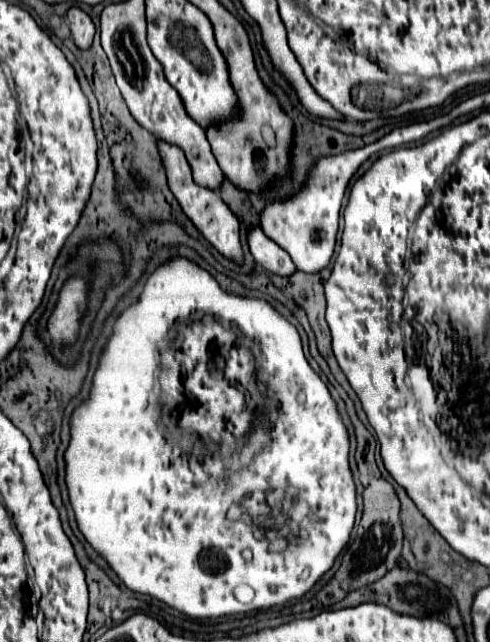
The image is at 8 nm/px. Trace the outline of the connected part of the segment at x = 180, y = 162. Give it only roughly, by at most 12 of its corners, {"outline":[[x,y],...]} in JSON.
{"outline":[[159,142],[169,188],[199,234],[243,264],[239,220],[197,186],[177,146]]}

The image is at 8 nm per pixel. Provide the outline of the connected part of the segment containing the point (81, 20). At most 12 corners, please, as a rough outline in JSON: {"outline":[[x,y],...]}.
{"outline":[[69,8],[71,38],[89,50],[95,36],[93,20],[81,8]]}

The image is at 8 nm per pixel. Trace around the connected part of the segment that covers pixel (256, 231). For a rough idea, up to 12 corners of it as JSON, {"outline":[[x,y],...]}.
{"outline":[[261,228],[249,232],[259,266],[277,276],[293,276],[295,264]]}

